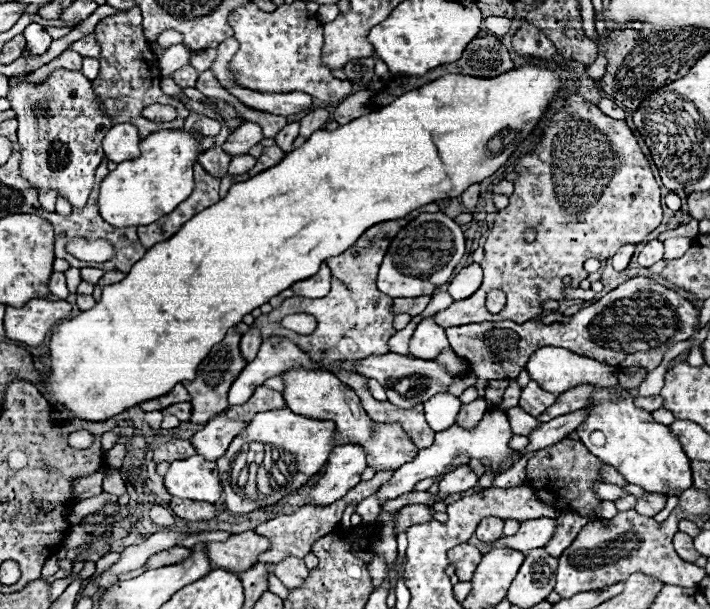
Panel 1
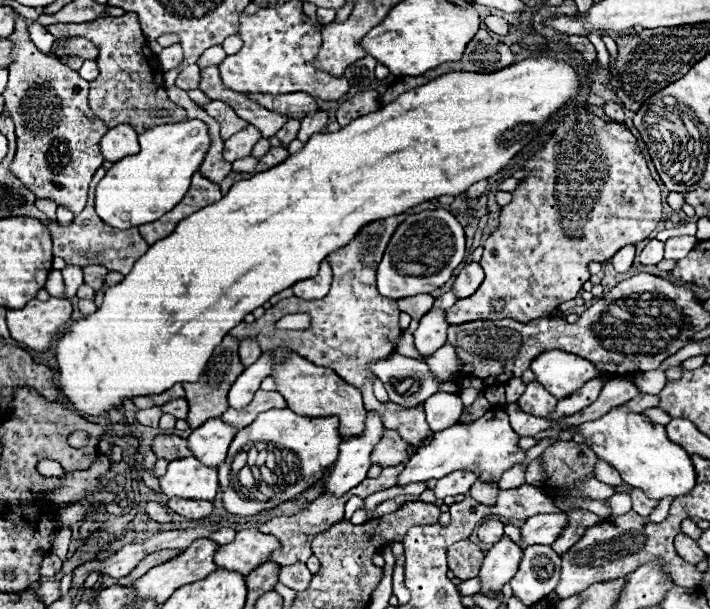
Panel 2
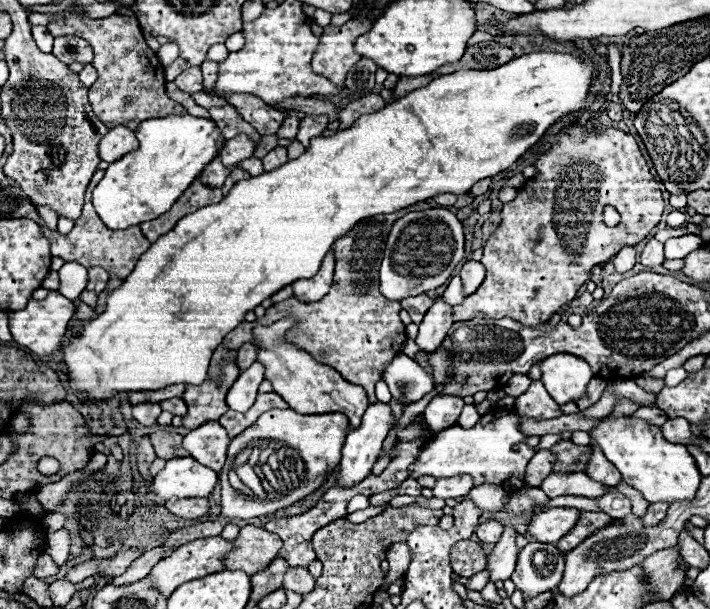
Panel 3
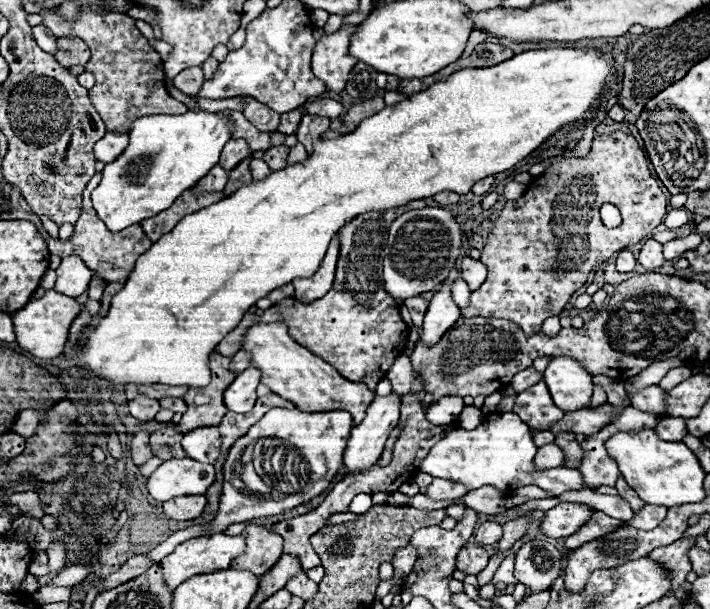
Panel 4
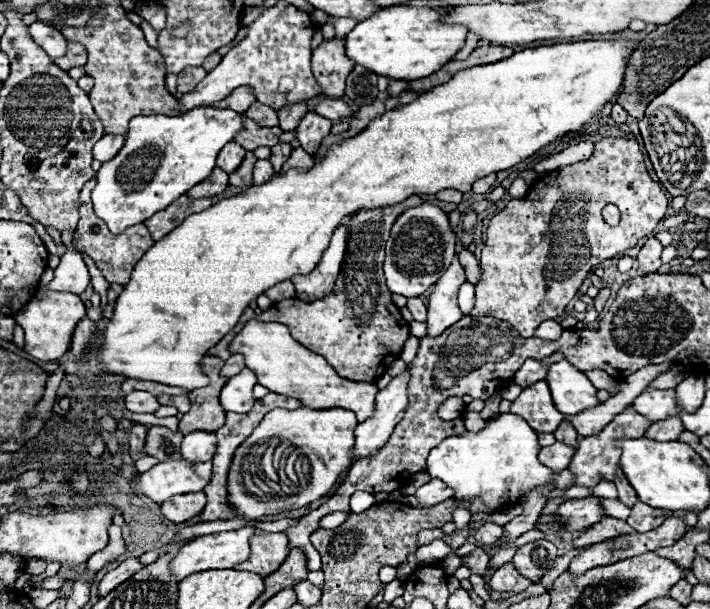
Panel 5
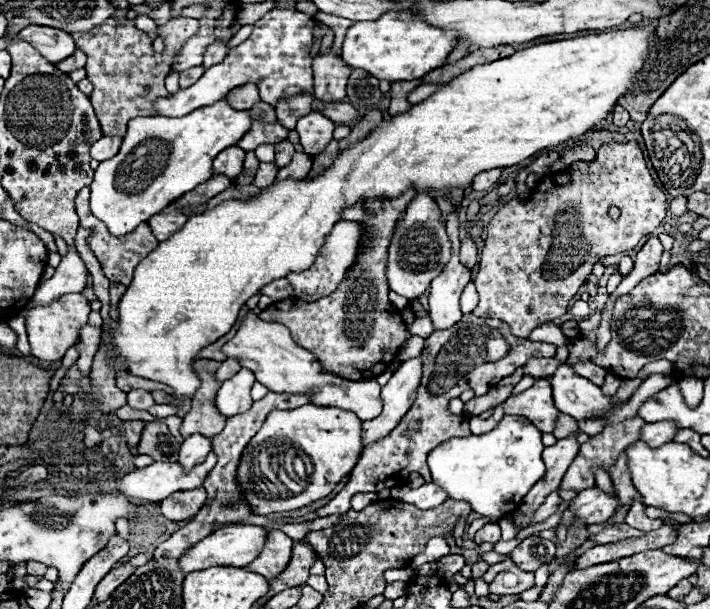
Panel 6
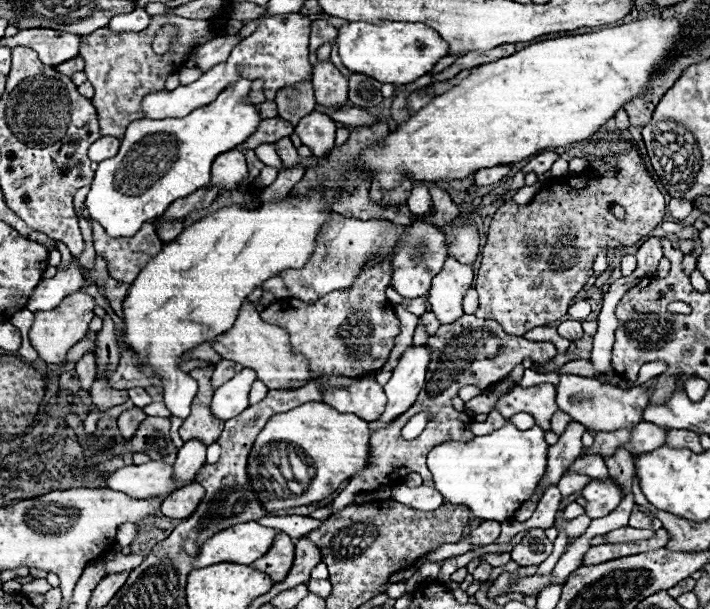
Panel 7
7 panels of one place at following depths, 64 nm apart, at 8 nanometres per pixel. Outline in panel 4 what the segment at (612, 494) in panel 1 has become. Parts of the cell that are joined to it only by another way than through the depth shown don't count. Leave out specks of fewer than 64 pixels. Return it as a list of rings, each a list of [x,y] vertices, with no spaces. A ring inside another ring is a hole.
[[[490,414],[476,430],[452,430],[442,438],[424,462],[420,464],[420,472],[430,474],[432,478],[444,478],[452,482],[460,482],[466,486],[468,492],[478,490],[482,486],[494,486],[502,494],[510,494],[522,486],[538,486],[552,496],[560,496],[568,490],[582,490],[586,484],[582,482],[582,474],[574,468],[550,468],[550,470],[536,470],[534,454],[536,444],[532,438],[530,428],[514,414]]]

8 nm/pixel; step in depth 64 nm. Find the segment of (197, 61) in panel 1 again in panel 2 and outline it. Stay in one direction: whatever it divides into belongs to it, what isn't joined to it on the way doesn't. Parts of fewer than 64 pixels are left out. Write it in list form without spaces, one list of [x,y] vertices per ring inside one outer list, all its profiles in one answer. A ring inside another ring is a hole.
[[[210,46],[210,48],[200,56],[198,66],[200,66],[200,68],[206,68],[206,64],[208,64],[208,66],[220,64],[224,58],[226,58],[226,52],[222,50],[222,46]]]

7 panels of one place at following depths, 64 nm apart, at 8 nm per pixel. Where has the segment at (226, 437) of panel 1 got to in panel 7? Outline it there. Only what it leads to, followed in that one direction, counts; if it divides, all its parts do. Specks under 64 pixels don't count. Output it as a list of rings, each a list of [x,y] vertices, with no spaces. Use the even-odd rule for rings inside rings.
[[[198,440],[186,442],[174,462],[174,486],[182,488],[188,482],[192,482],[204,460],[206,460],[206,446]]]

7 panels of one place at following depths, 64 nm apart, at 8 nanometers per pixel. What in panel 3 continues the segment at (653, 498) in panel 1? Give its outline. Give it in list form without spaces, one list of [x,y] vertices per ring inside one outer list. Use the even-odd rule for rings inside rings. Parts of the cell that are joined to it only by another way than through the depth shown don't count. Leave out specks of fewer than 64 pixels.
[[[620,482],[616,488],[618,488],[618,492],[620,492],[620,494],[626,494],[626,496],[630,498],[634,516],[638,516],[638,518],[640,518],[642,514],[646,514],[646,510],[648,510],[648,502],[642,498],[642,494],[638,494],[638,490],[634,490],[632,486],[626,486],[626,482]]]

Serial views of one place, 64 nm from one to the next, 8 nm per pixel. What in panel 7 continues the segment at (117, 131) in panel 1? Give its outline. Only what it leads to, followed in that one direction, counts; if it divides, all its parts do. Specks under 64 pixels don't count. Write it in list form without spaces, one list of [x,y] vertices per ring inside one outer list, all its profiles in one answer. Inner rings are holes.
[[[102,136],[90,146],[88,156],[90,156],[92,162],[102,162],[106,158],[114,158],[114,154],[118,154],[118,148],[120,148],[120,140],[118,138]]]

